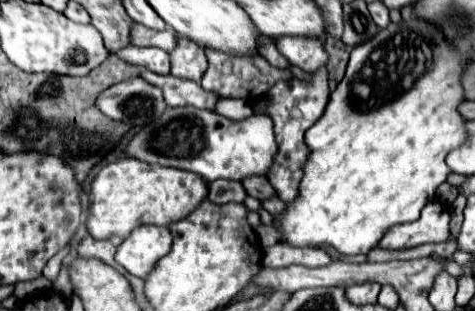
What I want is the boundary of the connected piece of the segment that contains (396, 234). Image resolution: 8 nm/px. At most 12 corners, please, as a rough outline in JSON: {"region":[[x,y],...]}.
{"region":[[425,205],[415,223],[391,227],[377,247],[397,250],[445,241],[449,209]]}

